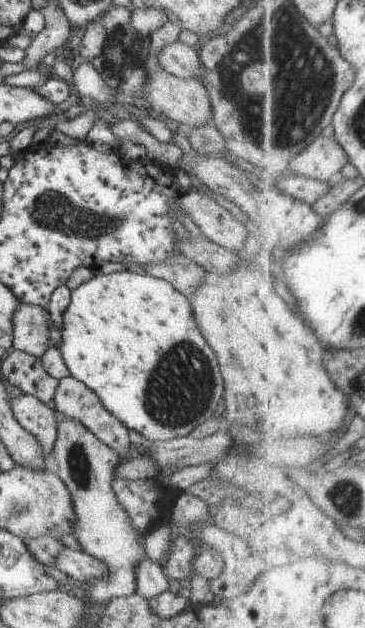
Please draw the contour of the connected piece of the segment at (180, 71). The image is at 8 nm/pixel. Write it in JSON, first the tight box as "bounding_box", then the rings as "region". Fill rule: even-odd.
{"bounding_box":[157,41,203,79],"region":[[[179,41],[165,46],[157,54],[161,70],[180,79],[197,79],[203,76],[203,66],[197,49],[184,45]]]}

